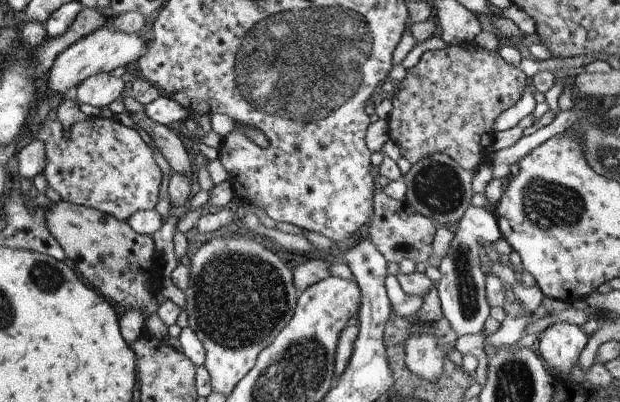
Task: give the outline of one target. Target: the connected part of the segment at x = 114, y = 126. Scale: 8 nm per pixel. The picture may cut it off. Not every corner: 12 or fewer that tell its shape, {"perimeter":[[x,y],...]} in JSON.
{"perimeter":[[46,119],[42,174],[60,200],[124,222],[162,174],[134,129]]}

